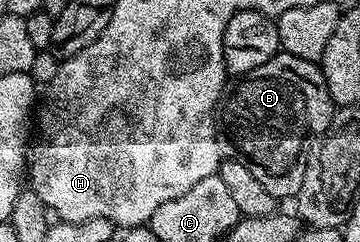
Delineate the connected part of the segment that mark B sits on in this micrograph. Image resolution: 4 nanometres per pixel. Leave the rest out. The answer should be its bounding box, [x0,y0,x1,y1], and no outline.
[217,51,337,198]

